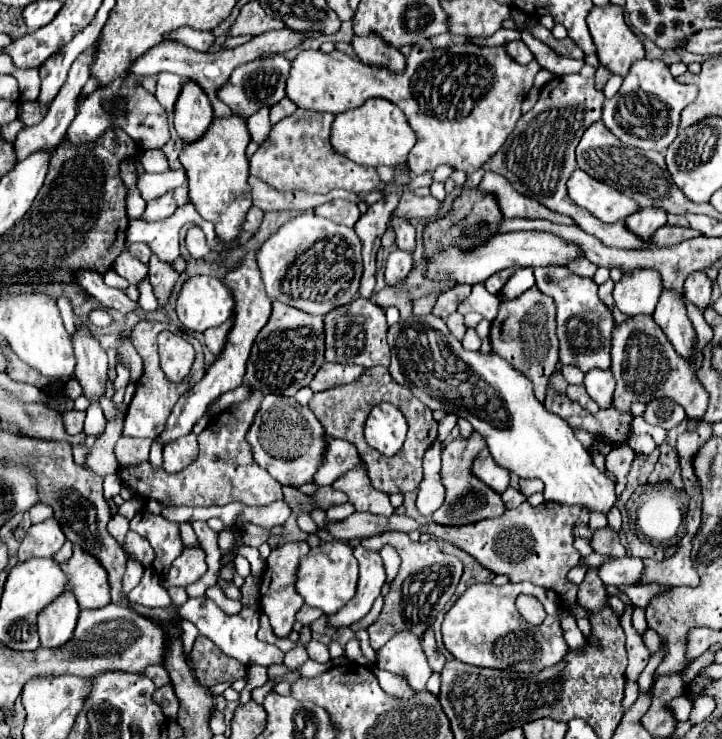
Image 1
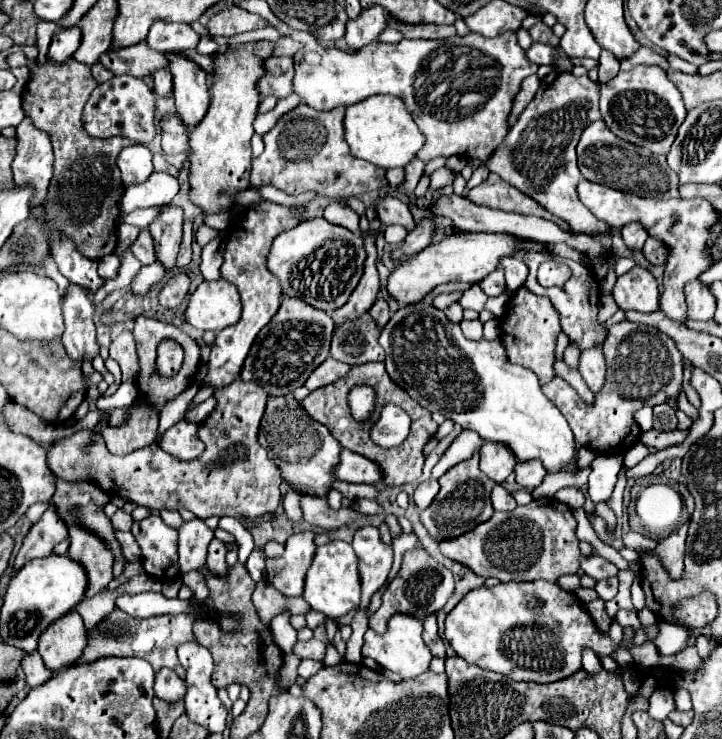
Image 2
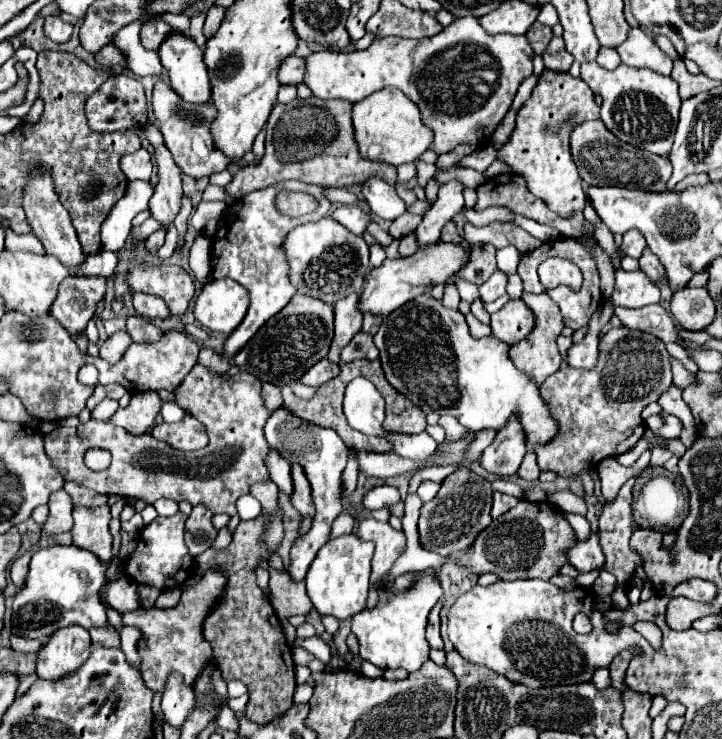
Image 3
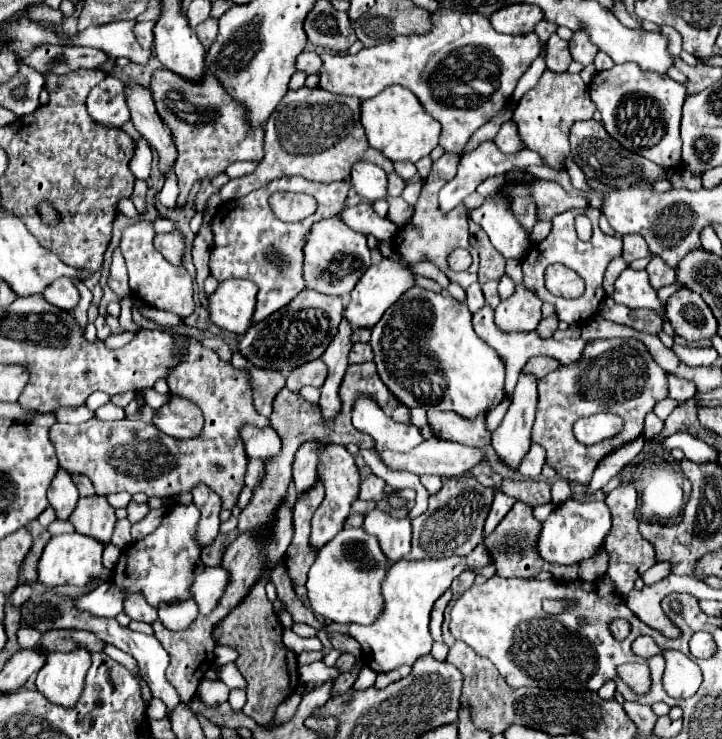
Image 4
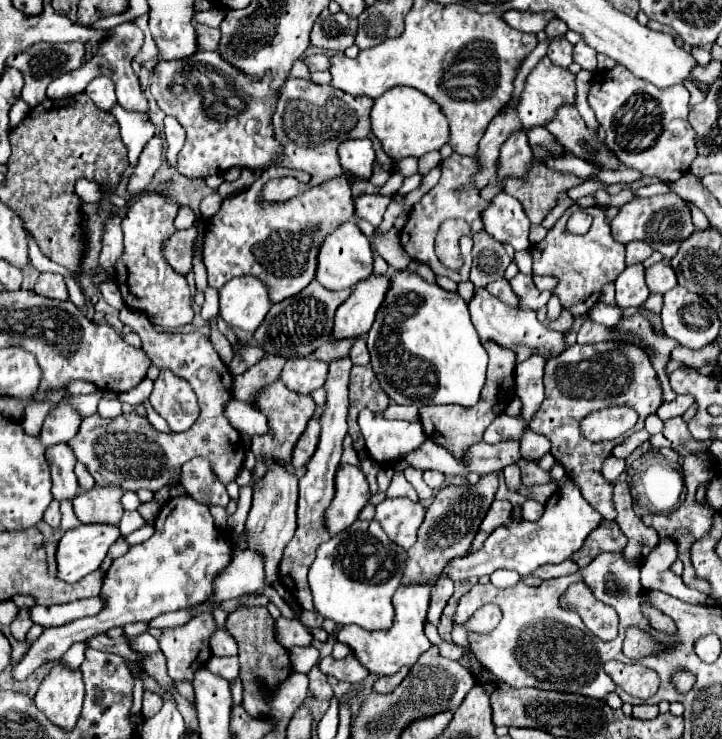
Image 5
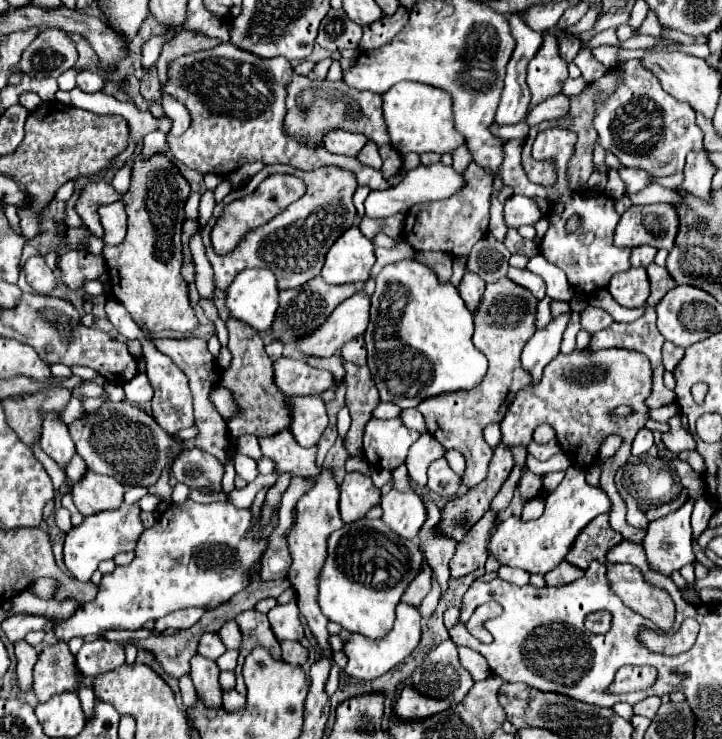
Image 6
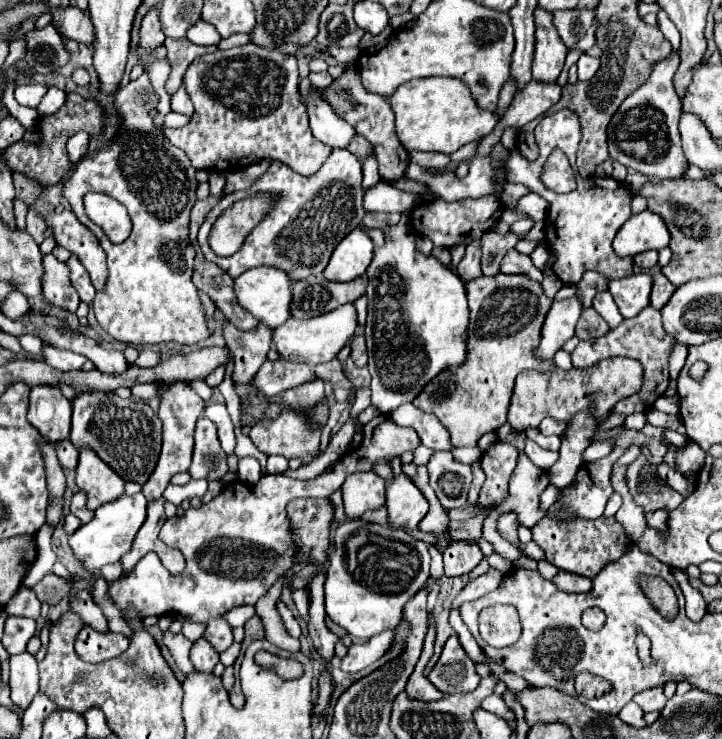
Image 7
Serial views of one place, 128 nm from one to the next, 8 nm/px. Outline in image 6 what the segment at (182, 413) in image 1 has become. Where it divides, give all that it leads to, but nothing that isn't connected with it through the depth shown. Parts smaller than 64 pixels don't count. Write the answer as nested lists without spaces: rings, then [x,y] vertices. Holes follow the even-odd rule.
[[[284,164],[264,166],[256,176],[250,178],[250,182],[246,182],[242,188],[232,190],[222,202],[218,202],[214,206],[212,218],[202,228],[202,242],[204,242],[204,248],[206,248],[206,258],[208,258],[208,262],[212,264],[212,270],[214,270],[216,288],[226,290],[232,284],[232,280],[238,276],[238,272],[242,272],[244,268],[256,268],[256,266],[272,270],[278,278],[280,290],[302,286],[308,280],[312,280],[314,276],[318,276],[322,266],[324,266],[326,246],[330,248],[348,228],[358,224],[358,214],[356,214],[356,208],[354,208],[354,202],[352,202],[352,196],[356,192],[356,188],[358,188],[358,182],[356,182],[354,172],[348,172],[348,170],[336,168],[336,166],[324,166],[324,168],[318,168],[318,170],[312,170],[312,172],[302,172],[302,170],[296,170],[292,166],[284,166]],[[272,174],[290,174],[290,176],[302,178],[304,184],[306,184],[304,196],[298,198],[296,202],[292,202],[284,212],[274,216],[264,226],[248,232],[244,236],[242,244],[234,252],[226,254],[226,256],[218,256],[212,250],[212,244],[210,244],[210,230],[216,222],[216,218],[222,214],[226,204],[230,204],[232,200],[242,198],[246,194],[252,194],[258,188],[258,184]]]

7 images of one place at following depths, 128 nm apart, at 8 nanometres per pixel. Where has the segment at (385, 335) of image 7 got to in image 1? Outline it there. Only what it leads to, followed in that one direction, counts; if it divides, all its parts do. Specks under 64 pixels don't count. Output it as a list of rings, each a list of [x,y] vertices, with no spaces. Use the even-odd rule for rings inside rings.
[[[432,314],[414,318],[412,322],[398,322],[390,326],[388,344],[392,352],[390,374],[398,384],[408,388],[430,410],[446,410],[450,414],[466,418],[486,440],[486,446],[490,448],[496,464],[518,474],[520,478],[540,478],[544,482],[544,500],[570,506],[580,504],[588,510],[600,512],[608,512],[616,502],[614,484],[592,464],[588,450],[582,448],[582,444],[576,440],[574,430],[568,426],[568,422],[548,412],[544,404],[536,400],[532,382],[516,368],[512,368],[512,364],[508,364],[502,356],[480,350],[464,350],[460,340],[456,340],[452,332],[448,332],[446,322]]]

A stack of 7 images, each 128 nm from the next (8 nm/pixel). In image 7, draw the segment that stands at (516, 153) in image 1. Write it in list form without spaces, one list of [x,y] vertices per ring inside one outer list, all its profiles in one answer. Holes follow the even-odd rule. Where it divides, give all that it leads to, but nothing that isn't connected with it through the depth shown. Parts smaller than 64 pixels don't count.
[[[536,6],[534,12],[536,24],[536,48],[534,48],[534,62],[532,62],[532,78],[540,82],[556,82],[564,68],[564,60],[568,50],[560,40],[556,26],[552,24],[552,14],[544,8]]]

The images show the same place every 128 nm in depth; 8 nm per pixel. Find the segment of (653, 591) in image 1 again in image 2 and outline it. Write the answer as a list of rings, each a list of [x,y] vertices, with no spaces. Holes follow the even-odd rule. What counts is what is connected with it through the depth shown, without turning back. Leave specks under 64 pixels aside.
[[[615,576],[607,580],[597,581],[595,590],[602,600],[608,601],[616,596],[618,586],[619,580],[617,579],[617,576]]]

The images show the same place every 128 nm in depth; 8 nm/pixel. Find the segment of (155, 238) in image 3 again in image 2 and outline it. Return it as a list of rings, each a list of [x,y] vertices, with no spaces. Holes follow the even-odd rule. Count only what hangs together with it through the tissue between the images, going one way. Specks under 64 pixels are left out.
[[[147,229],[139,234],[139,260],[142,264],[152,264],[156,260],[153,238]]]

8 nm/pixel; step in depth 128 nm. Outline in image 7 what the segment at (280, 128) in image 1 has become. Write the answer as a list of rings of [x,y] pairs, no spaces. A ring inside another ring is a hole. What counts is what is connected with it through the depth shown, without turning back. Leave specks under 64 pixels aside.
[[[354,66],[346,68],[346,72],[340,78],[336,78],[330,88],[326,88],[324,92],[318,90],[318,96],[322,96],[336,110],[336,114],[340,118],[344,118],[348,124],[352,124],[352,128],[358,134],[362,134],[366,140],[370,140],[370,144],[374,148],[374,154],[378,158],[378,168],[380,168],[382,180],[396,182],[396,180],[400,180],[406,174],[410,158],[408,158],[408,150],[400,144],[400,140],[398,140],[398,136],[394,132],[392,108],[390,108],[390,104],[388,104],[386,98],[376,96],[376,94],[368,92],[362,86],[358,68],[354,68]]]

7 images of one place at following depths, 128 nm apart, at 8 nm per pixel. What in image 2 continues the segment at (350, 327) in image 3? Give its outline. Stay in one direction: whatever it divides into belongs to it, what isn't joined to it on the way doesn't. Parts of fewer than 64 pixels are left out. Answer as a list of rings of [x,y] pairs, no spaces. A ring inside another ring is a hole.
[[[362,234],[364,242],[366,242],[366,264],[364,264],[364,276],[360,280],[360,284],[356,286],[356,290],[352,292],[352,296],[348,298],[348,302],[340,308],[336,308],[332,312],[332,320],[334,320],[334,328],[338,328],[340,324],[348,322],[348,320],[356,320],[362,314],[366,314],[372,304],[378,298],[378,290],[380,290],[380,276],[376,270],[376,238],[372,234]]]

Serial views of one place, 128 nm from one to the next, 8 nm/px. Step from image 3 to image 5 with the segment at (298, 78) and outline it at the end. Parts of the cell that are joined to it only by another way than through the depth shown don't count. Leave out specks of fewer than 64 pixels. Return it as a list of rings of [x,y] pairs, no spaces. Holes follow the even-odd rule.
[[[314,54],[314,56],[306,56],[304,64],[310,68],[310,72],[318,72],[318,70],[328,70],[330,68],[330,56],[328,54]]]

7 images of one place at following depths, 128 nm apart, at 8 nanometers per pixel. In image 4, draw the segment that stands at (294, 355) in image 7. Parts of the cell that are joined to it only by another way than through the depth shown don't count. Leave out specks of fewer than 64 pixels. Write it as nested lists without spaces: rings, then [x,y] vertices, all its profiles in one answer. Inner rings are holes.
[[[382,258],[380,262],[372,264],[364,272],[364,276],[358,280],[356,288],[350,292],[350,302],[344,308],[344,318],[352,324],[354,330],[356,328],[372,328],[380,320],[380,316],[412,286],[414,286],[414,278],[406,264],[390,262],[388,258]]]

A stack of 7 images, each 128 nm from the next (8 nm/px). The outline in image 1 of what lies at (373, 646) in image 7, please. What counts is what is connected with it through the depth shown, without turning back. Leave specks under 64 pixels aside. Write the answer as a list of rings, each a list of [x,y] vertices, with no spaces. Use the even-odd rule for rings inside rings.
[[[622,556],[622,558],[612,558],[604,562],[598,568],[598,576],[604,584],[610,584],[610,586],[620,586],[620,584],[632,586],[640,580],[642,570],[644,570],[644,564],[640,558]],[[396,632],[380,650],[376,650],[376,668],[404,676],[414,690],[424,690],[432,670],[420,646],[420,636]]]

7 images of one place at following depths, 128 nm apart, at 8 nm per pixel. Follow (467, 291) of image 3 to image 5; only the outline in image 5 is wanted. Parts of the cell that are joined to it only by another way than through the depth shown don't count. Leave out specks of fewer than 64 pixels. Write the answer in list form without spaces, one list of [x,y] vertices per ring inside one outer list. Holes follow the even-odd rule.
[[[452,154],[450,158],[442,160],[442,178],[440,178],[440,182],[438,182],[430,192],[426,192],[426,194],[422,196],[422,200],[414,206],[414,210],[408,214],[406,226],[404,226],[402,232],[400,232],[402,248],[410,254],[410,258],[428,264],[428,266],[434,270],[434,274],[448,276],[448,278],[452,278],[454,282],[464,282],[464,280],[468,280],[470,266],[472,266],[472,254],[470,254],[470,252],[472,252],[472,236],[460,238],[460,254],[462,254],[462,260],[464,260],[464,264],[462,264],[460,270],[450,270],[450,268],[446,268],[446,266],[438,260],[438,256],[436,256],[436,252],[434,252],[434,238],[436,238],[436,232],[438,232],[440,224],[442,224],[444,220],[448,220],[448,218],[464,218],[464,220],[470,224],[472,232],[482,232],[482,230],[484,230],[484,222],[480,220],[480,212],[482,212],[484,208],[488,208],[490,200],[484,200],[484,198],[480,196],[480,190],[474,188],[474,184],[472,184],[472,176],[478,172],[478,168],[480,168],[480,166],[478,166],[476,156]]]

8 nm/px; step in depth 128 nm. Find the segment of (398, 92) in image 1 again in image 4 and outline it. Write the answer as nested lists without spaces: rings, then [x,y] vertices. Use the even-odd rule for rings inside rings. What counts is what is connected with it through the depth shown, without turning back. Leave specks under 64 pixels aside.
[[[438,8],[432,12],[432,30],[424,36],[396,36],[390,42],[384,42],[374,48],[362,48],[358,54],[330,54],[324,52],[322,56],[322,68],[320,68],[320,88],[334,92],[334,94],[346,94],[346,96],[358,96],[360,100],[372,98],[380,94],[386,86],[400,84],[408,90],[412,90],[426,112],[436,118],[442,124],[442,136],[440,146],[446,152],[462,154],[466,148],[466,142],[470,136],[486,124],[494,114],[498,114],[510,100],[520,76],[530,68],[534,58],[540,54],[540,40],[538,36],[524,34],[524,36],[510,36],[500,34],[492,28],[490,20],[486,16],[480,16],[476,12],[454,12],[446,8]]]

